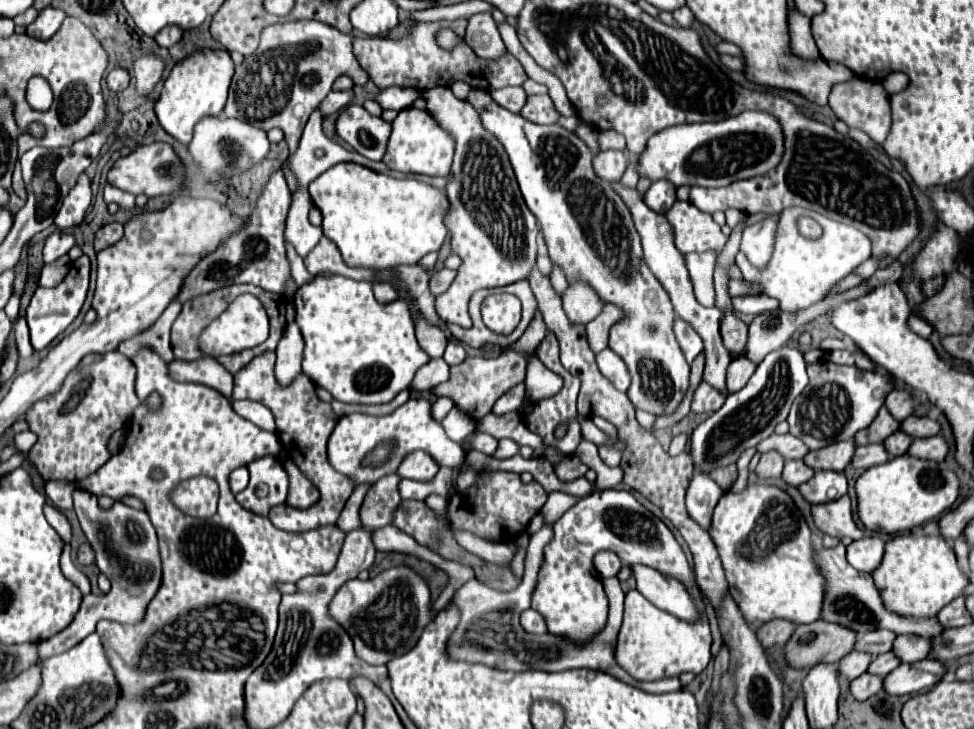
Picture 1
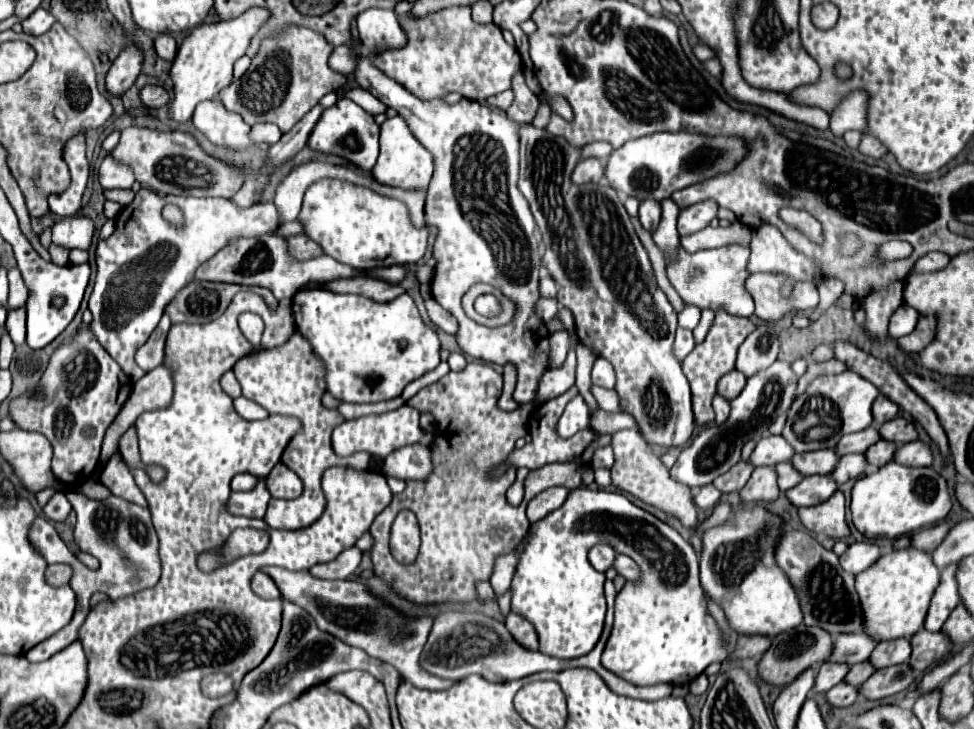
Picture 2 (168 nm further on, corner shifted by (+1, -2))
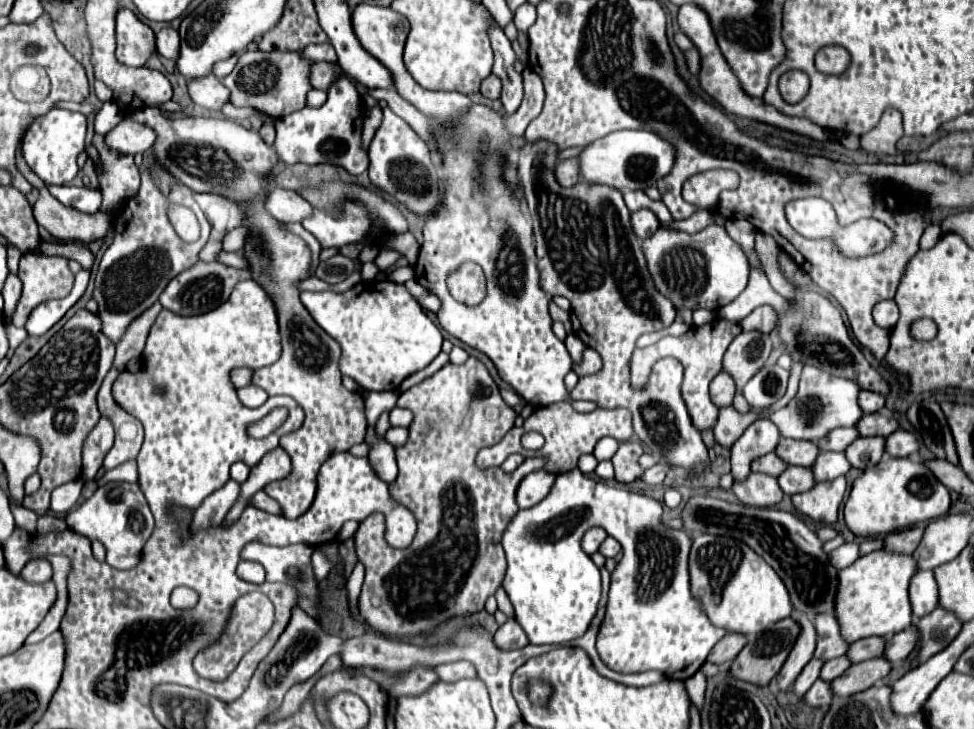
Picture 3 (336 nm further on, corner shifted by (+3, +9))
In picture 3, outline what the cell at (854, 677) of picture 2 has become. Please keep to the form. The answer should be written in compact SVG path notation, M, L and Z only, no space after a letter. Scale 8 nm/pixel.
M838 657L838 659L832 659L832 661L826 661L824 665L822 665L822 679L824 681L832 681L832 679L836 679L836 677L840 677L840 673L842 671L846 671L850 667L850 661L848 661L848 657Z

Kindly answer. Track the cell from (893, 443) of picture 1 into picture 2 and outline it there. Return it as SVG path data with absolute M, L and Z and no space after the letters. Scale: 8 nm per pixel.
M880 440L878 444L874 444L874 446L868 448L866 460L868 460L870 468L880 468L880 466L884 466L886 462L890 462L894 458L894 452L896 450L898 450L898 446L894 442Z

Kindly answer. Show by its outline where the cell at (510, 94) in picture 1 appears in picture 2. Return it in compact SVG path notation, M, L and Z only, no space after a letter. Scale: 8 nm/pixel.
M506 90L506 92L498 94L498 96L490 96L486 102L488 102L490 106L494 106L494 108L508 110L508 108L510 108L510 104L514 102L514 92L512 92L512 90Z

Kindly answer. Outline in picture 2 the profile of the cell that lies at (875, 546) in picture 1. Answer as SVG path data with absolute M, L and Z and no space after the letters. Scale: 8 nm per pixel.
M854 542L848 546L848 550L840 556L840 564L846 572L860 574L866 568L870 568L878 558L882 556L880 548L872 542Z

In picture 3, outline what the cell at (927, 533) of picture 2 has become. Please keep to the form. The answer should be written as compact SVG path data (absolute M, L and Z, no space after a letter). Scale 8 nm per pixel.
M916 525L916 527L904 529L904 531L890 533L884 537L882 549L888 549L890 553L912 553L920 543L922 533L924 533L924 525Z

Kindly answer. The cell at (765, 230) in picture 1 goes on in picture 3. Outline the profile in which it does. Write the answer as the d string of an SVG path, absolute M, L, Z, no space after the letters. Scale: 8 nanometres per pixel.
M710 225L696 235L660 227L642 243L642 249L656 289L664 293L664 297L668 297L678 311L686 307L692 311L716 311L732 303L748 285L748 259L720 225Z

